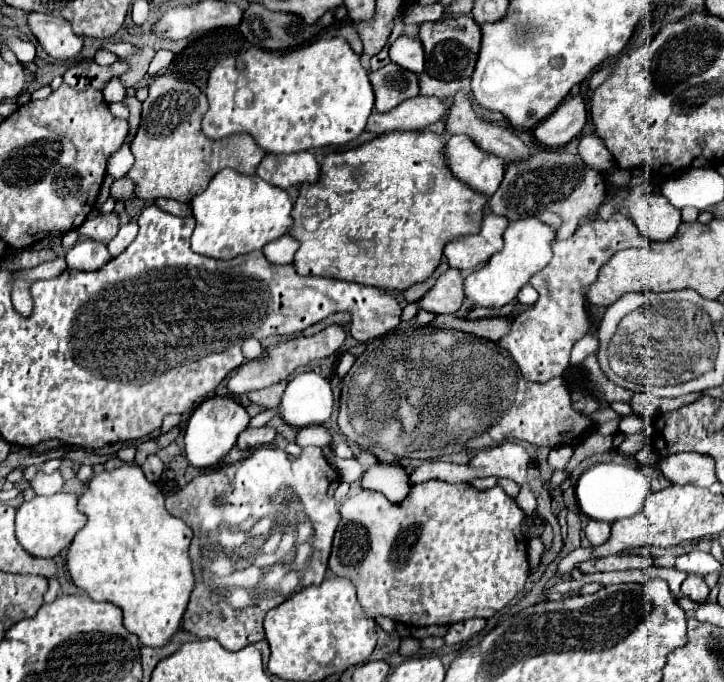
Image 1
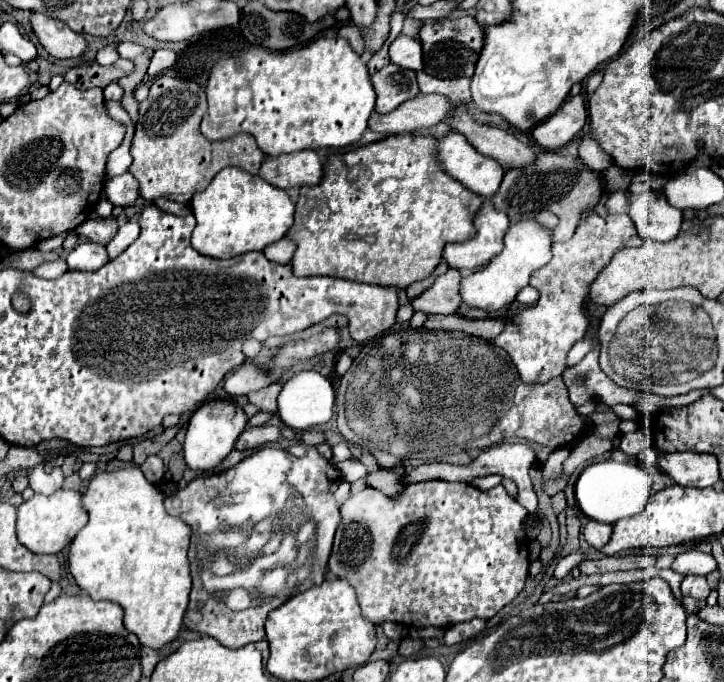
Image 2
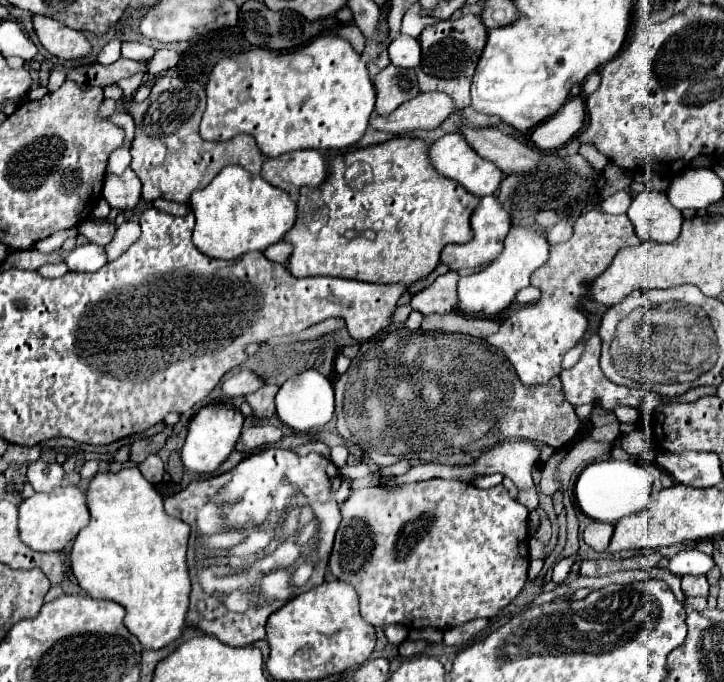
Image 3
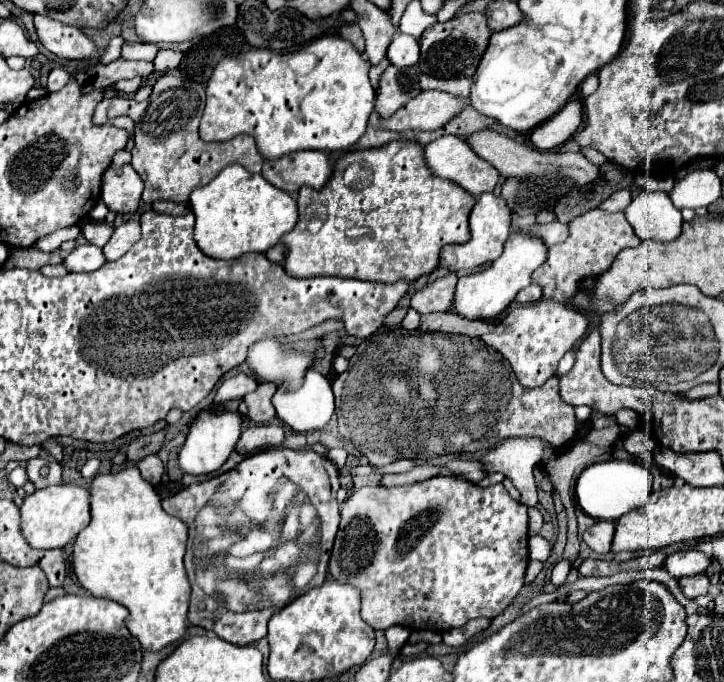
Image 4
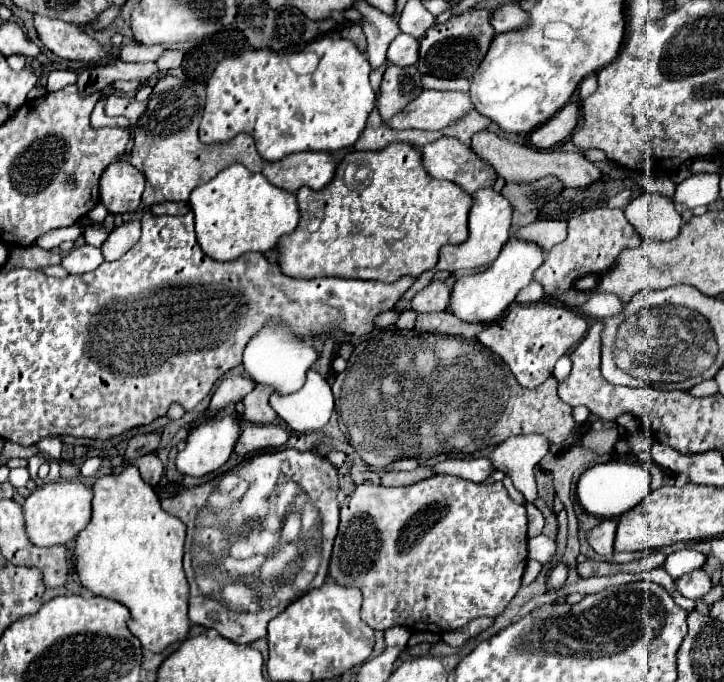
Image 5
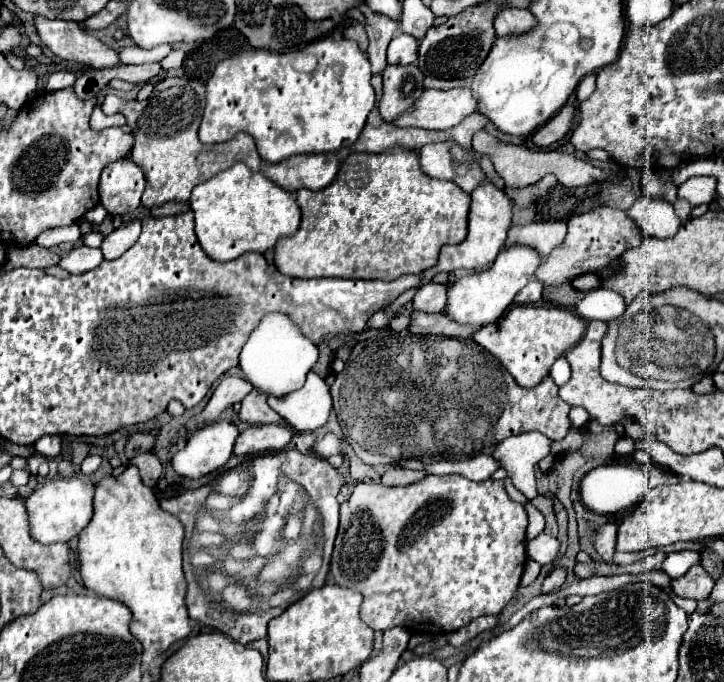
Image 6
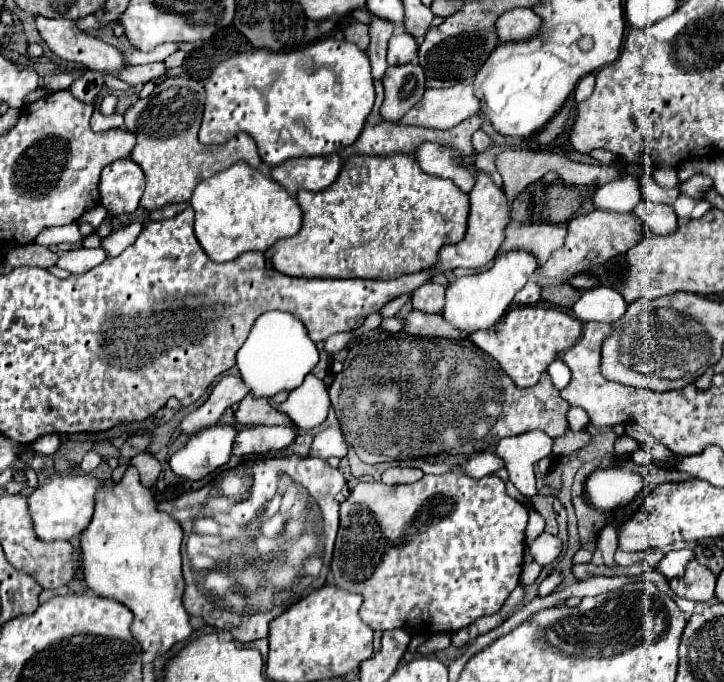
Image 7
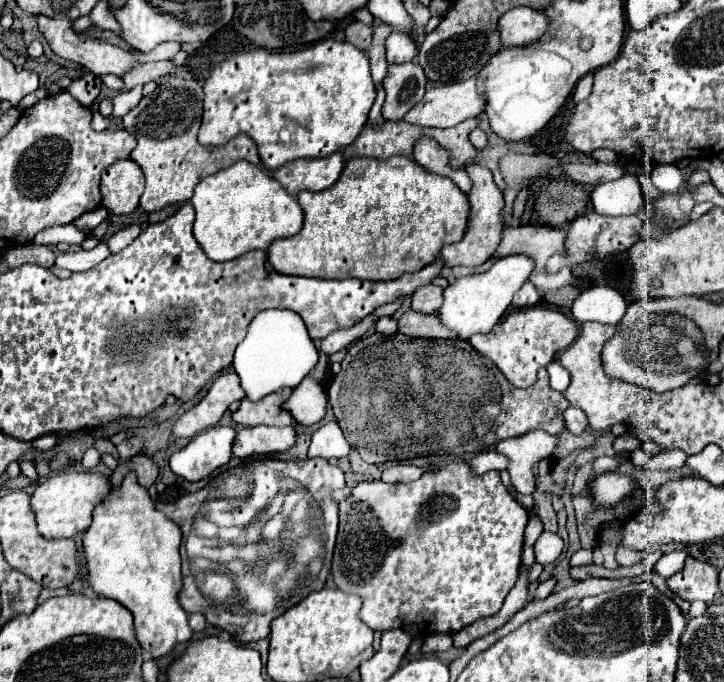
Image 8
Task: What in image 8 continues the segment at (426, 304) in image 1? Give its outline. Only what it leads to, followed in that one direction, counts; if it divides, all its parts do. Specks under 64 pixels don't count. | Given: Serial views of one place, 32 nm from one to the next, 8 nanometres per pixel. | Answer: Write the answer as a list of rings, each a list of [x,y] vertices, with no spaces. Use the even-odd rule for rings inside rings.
[[[426,284],[412,294],[412,310],[424,314],[436,314],[442,304],[442,288],[436,284]]]

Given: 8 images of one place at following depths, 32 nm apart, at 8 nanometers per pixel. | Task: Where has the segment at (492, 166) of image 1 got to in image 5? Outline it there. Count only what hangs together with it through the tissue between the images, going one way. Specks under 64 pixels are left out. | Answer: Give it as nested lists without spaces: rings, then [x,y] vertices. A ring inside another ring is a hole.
[[[452,136],[426,144],[422,148],[422,160],[434,178],[456,182],[468,194],[480,188],[492,188],[498,178],[490,164],[478,158],[470,146],[464,148],[460,140],[452,140]]]

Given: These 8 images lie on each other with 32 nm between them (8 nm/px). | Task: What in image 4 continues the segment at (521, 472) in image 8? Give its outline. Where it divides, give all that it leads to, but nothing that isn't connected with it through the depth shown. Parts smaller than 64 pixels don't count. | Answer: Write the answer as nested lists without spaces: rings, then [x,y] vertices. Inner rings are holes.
[[[510,438],[480,458],[488,474],[502,472],[514,484],[534,480],[532,470],[542,460],[546,442],[540,438]]]

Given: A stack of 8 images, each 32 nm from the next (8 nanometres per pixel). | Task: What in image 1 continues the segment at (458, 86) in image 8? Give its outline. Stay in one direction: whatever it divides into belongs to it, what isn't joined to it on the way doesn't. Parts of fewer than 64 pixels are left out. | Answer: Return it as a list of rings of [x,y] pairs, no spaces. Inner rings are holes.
[[[416,96],[410,100],[400,102],[390,112],[372,112],[366,130],[384,134],[392,130],[424,130],[436,120],[444,118],[448,112],[448,106],[444,106],[438,98],[428,96]]]

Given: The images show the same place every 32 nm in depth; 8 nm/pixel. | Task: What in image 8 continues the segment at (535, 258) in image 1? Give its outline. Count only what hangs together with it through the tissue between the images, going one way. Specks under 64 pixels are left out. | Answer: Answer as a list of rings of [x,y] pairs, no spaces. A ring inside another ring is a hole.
[[[510,254],[510,256],[496,258],[492,268],[482,274],[458,278],[454,284],[450,284],[444,290],[444,304],[438,312],[442,324],[454,330],[460,340],[470,340],[470,336],[478,332],[490,332],[494,324],[502,318],[502,314],[508,310],[514,294],[530,278],[532,268],[534,268],[534,260],[530,256]]]

